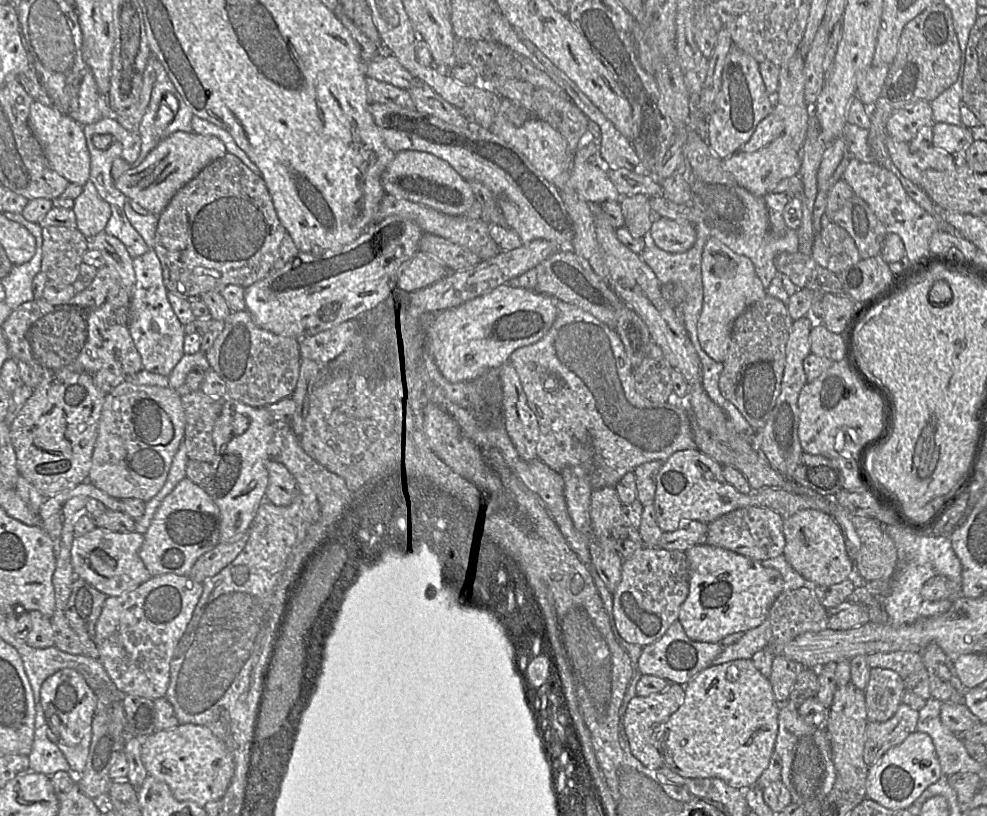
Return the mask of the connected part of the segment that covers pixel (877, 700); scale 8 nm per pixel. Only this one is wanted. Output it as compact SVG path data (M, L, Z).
M872 668L864 690L867 718L871 722L886 722L902 704L904 680L891 669Z

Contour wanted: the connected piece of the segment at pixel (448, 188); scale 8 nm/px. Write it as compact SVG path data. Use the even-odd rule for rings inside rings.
M416 150L395 153L381 175L381 183L385 194L452 216L465 215L477 200L469 181L459 175L449 163L433 154Z

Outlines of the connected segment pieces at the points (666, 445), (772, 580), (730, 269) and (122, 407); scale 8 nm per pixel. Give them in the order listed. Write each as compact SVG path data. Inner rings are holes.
M554 299L554 301L557 308L557 316L549 331L537 342L516 349L511 353L508 360L515 368L522 383L527 403L538 420L539 439L536 447L537 457L559 473L566 467L583 468L588 475L592 490L594 490L603 487L615 487L626 473L633 472L636 467L643 463L654 460L664 462L677 451L696 449L686 399L678 400L672 394L671 400L664 403L654 403L644 398L635 389L633 368L616 331L579 306L559 299Z
M707 544L694 545L685 554L690 568L690 586L677 621L691 640L716 643L728 635L754 629L768 618L770 607L783 591L779 571Z
M708 239L701 259L703 306L697 322L698 340L715 361L724 362L736 318L751 304L766 296L755 266L747 256L737 254L717 239Z
M129 380L121 382L105 395L88 481L115 499L136 498L146 503L163 487L172 460L183 440L185 426L182 396L176 390L170 387L139 385Z

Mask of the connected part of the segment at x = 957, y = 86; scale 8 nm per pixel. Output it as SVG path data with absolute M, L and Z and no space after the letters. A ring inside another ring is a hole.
M962 61L958 79L942 94L930 102L934 123L962 125L960 116L962 93Z

